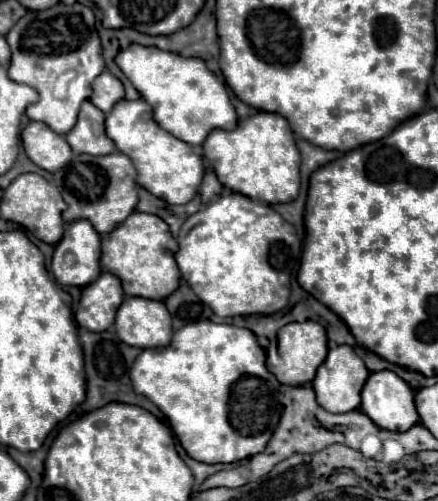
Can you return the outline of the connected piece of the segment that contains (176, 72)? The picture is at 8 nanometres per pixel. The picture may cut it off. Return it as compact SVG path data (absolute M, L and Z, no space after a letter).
M131 44L115 58L123 74L139 90L141 98L153 108L155 122L187 144L203 144L211 130L231 130L237 126L237 114L229 100L225 84L207 70L201 58L183 58L159 48Z

